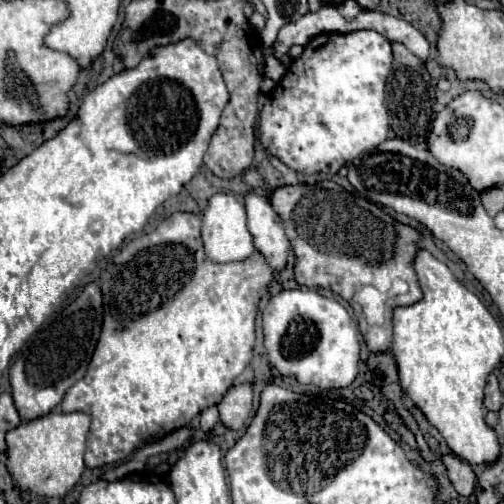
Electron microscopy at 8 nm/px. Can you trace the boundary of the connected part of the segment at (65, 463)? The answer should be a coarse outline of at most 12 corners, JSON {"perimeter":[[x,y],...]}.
{"perimeter":[[53,410],[7,434],[19,490],[63,498],[85,470],[87,412]]}

